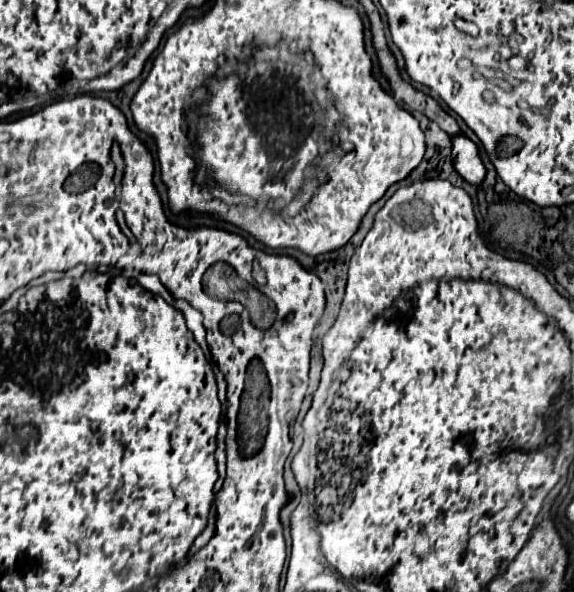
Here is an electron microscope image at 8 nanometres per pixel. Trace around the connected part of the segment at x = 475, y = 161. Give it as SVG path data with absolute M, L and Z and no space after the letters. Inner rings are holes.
M463 134L451 136L451 146L453 146L453 166L455 170L471 184L481 184L485 178L485 166L479 158L477 146Z

